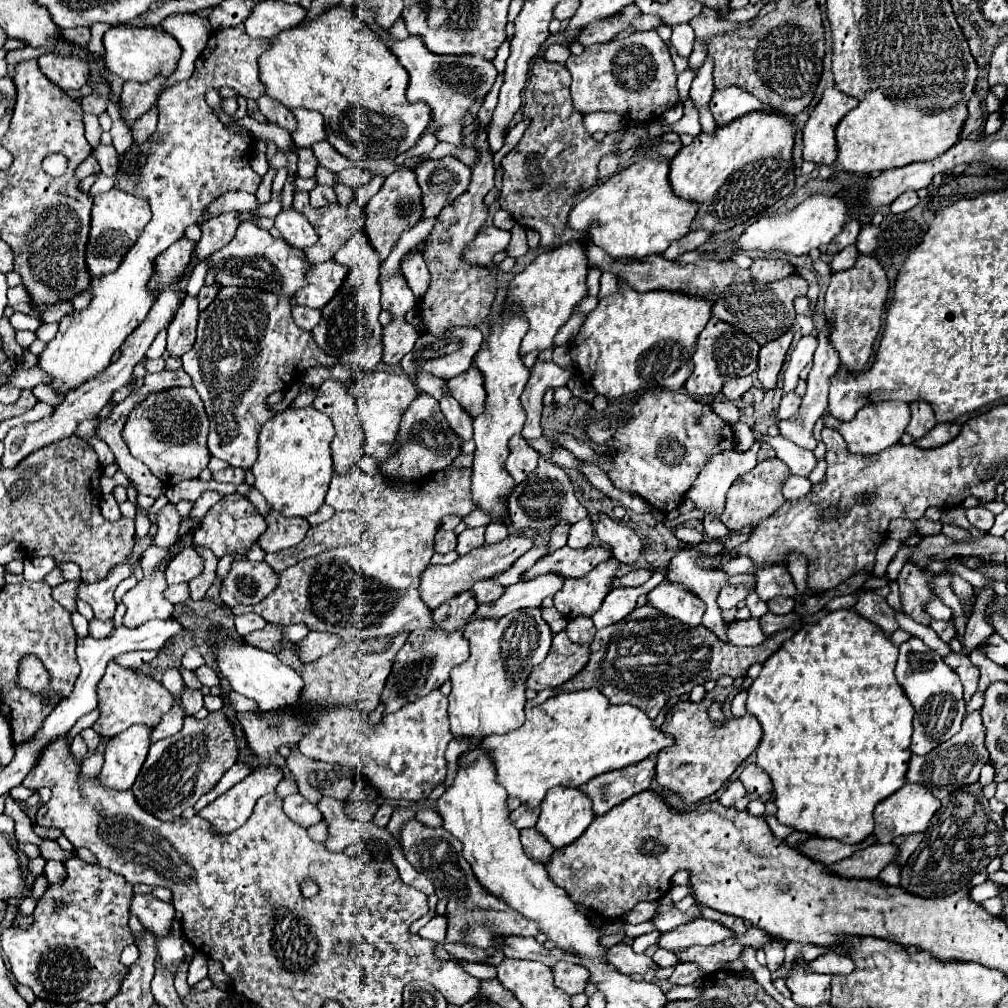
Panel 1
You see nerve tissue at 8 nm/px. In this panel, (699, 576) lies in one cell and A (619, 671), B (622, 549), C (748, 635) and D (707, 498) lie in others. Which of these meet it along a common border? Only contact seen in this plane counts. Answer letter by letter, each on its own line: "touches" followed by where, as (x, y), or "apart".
A: touches (714, 632)
B: apart
C: touches (725, 632)
D: apart

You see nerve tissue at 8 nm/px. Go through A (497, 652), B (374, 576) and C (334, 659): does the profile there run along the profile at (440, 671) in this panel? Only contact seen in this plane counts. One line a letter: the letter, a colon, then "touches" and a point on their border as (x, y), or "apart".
A: touches (466, 659)
B: touches (421, 629)
C: touches (391, 667)

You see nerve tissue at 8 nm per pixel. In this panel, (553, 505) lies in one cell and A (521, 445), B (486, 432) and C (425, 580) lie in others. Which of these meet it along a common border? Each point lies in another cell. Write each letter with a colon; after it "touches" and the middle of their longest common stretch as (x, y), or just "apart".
A: touches (532, 471)
B: touches (507, 503)
C: touches (523, 537)

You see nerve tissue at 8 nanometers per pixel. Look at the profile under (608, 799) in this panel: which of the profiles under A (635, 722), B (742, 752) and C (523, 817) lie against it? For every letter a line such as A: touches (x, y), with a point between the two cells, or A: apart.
A: touches (616, 769)
B: touches (654, 765)
C: apart

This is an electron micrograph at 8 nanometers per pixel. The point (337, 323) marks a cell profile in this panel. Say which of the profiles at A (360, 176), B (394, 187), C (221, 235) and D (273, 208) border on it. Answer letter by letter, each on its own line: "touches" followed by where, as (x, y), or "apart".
A: apart
B: touches (371, 244)
C: apart
D: apart

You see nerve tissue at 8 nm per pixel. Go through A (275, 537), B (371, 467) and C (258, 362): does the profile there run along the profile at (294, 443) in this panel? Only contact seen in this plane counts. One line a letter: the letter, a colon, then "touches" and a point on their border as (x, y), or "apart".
A: touches (287, 516)
B: apart
C: touches (257, 439)

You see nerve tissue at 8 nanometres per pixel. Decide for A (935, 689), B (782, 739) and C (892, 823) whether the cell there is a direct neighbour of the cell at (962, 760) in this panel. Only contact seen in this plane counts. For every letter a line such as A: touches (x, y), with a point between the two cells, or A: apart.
A: touches (942, 742)
B: touches (906, 769)
C: touches (926, 788)

